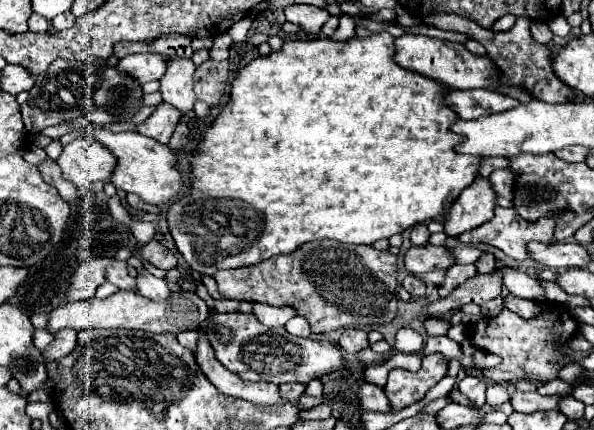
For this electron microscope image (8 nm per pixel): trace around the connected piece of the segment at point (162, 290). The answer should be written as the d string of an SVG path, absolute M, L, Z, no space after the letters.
M140 269L140 271L138 271L136 281L138 281L136 291L140 291L142 297L148 297L148 299L152 299L152 301L164 301L164 299L170 295L170 289L168 289L166 281L154 277L154 275L148 273L146 269Z

